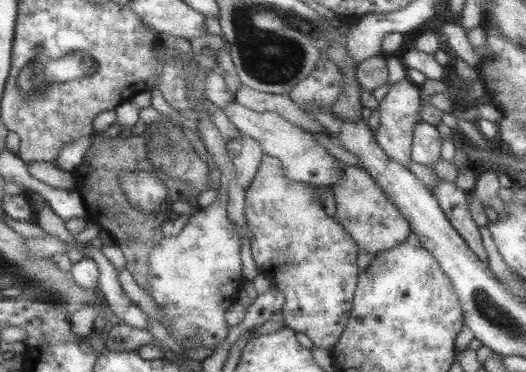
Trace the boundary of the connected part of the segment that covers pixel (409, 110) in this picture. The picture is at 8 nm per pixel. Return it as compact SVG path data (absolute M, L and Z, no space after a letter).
M404 77L390 85L387 93L378 103L380 120L374 135L375 141L389 159L403 167L408 167L409 163L411 163L412 131L419 117L417 111L420 103L420 88L421 86Z

